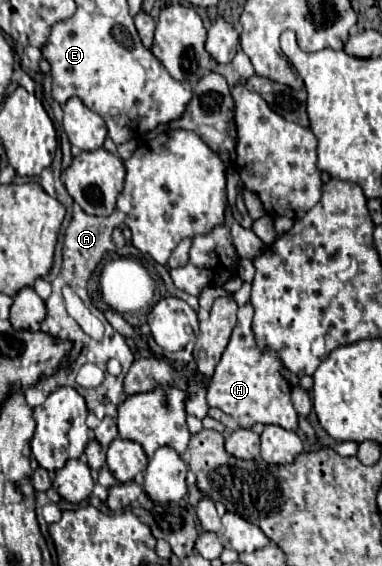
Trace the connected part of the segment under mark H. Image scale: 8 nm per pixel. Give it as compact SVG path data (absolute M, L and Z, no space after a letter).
M244 304L238 310L238 324L230 336L230 342L216 366L212 384L208 386L208 406L220 408L224 414L232 416L240 428L252 428L252 424L276 424L284 430L296 430L296 410L290 400L290 384L284 378L284 364L276 350L262 350L252 332L254 308Z

